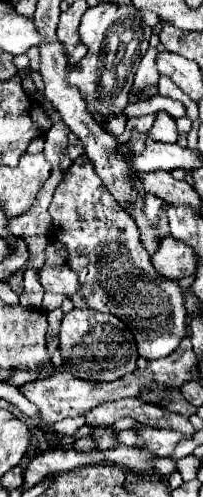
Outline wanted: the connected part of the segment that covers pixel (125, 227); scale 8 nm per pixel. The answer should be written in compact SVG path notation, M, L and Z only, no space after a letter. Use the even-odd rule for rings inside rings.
M81 155L59 183L53 201L49 205L49 213L53 217L53 233L59 233L61 243L67 247L67 265L81 279L81 291L77 291L77 295L71 295L69 299L77 309L87 307L119 317L133 331L139 355L145 357L147 361L161 359L173 353L175 347L179 347L181 339L185 337L187 313L183 305L181 287L177 281L157 275L157 271L151 267L149 253L139 241L139 229L135 221L121 207L117 207L117 201L113 199L113 195L109 195L109 191L105 191L99 175L87 165L89 165L87 159L83 159Z

